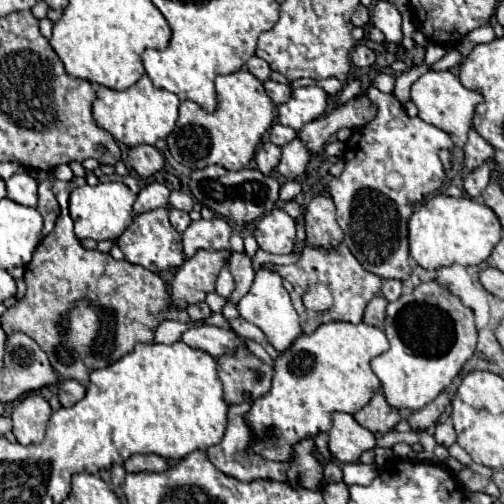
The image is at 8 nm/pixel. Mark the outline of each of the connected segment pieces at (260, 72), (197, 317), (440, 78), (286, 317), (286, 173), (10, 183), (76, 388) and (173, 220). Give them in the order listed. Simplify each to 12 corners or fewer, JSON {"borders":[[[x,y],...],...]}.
{"borders":[[[252,56],[246,68],[260,80],[270,78],[270,68],[258,56]],[[206,302],[188,306],[192,322],[206,320],[212,314]],[[430,70],[412,86],[424,122],[464,146],[482,94],[450,70]],[[260,268],[240,316],[280,354],[302,336],[276,272]],[[300,138],[282,148],[276,170],[294,180],[304,174],[310,152]],[[30,174],[6,180],[6,196],[36,206],[38,182]],[[64,380],[58,388],[60,406],[82,400],[86,388],[76,380]],[[170,208],[170,224],[184,232],[190,226],[190,216]]]}

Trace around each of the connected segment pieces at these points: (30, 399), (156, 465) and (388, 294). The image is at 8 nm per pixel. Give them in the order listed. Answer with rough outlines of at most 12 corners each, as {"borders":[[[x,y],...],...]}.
{"borders":[[[36,392],[12,410],[22,446],[42,442],[50,404]],[[134,454],[126,472],[162,472],[168,462],[156,454]],[[384,280],[382,294],[394,302],[402,294],[400,280]]]}

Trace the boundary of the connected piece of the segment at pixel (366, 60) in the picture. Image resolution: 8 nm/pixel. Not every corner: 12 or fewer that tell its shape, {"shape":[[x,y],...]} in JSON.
{"shape":[[358,44],[352,52],[354,66],[372,66],[374,50]]}

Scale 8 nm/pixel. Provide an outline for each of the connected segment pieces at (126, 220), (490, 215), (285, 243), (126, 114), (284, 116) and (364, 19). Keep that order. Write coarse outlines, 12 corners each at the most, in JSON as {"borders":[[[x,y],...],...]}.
{"borders":[[[124,182],[78,186],[69,199],[80,240],[116,240],[134,220]],[[438,194],[408,222],[426,270],[478,266],[502,226],[466,196]],[[282,208],[260,218],[254,238],[268,254],[290,254],[294,220]],[[142,76],[126,90],[100,86],[96,124],[126,146],[156,144],[180,100]],[[320,86],[292,90],[278,120],[300,130],[328,108]],[[362,4],[352,14],[352,24],[364,28],[370,12]]]}

